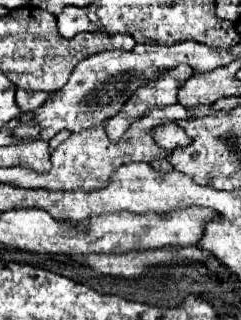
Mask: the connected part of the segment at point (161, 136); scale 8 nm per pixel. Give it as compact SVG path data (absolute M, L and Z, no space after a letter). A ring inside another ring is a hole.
M165 122L157 128L153 128L153 140L157 146L165 148L165 150L175 150L175 148L187 148L193 138L189 138L185 134L183 128L179 128L175 122Z

